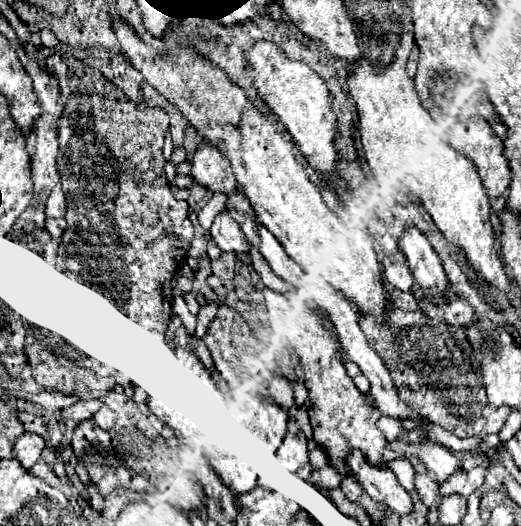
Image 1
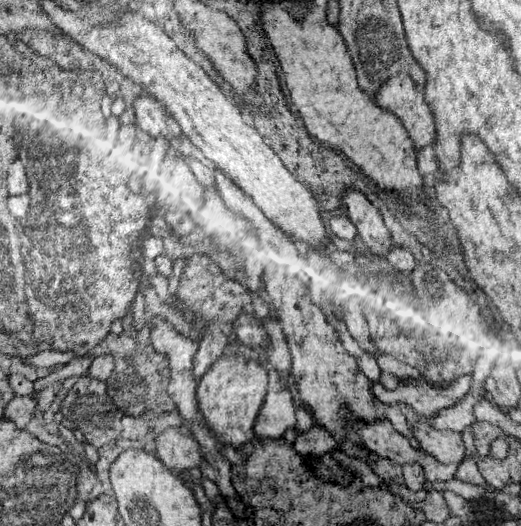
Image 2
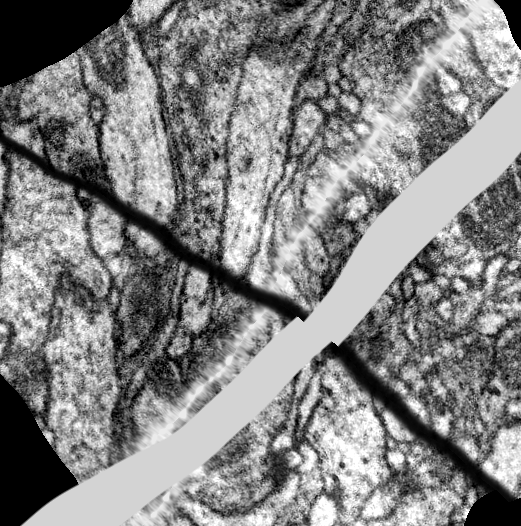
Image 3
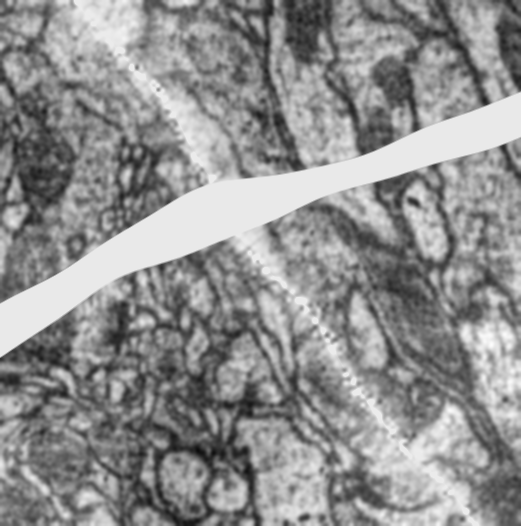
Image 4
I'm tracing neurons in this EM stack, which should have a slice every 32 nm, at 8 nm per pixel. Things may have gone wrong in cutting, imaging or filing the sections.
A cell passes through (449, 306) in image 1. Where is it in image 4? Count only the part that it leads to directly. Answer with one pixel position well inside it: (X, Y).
(403, 376)

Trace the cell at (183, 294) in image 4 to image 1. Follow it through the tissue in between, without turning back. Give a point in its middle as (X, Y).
(227, 234)

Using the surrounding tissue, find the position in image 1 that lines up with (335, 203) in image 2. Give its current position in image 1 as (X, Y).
(393, 250)

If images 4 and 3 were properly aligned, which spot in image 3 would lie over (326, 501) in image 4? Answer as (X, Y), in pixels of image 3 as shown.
(326, 466)

